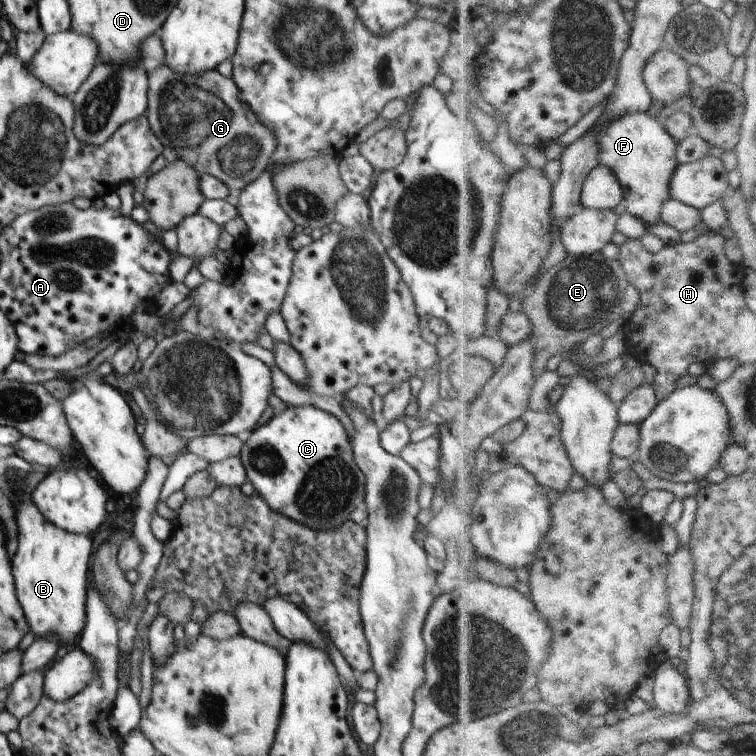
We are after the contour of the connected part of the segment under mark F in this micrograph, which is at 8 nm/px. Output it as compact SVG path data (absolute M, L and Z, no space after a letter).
M646 111L631 113L614 119L611 126L606 125L600 129L599 144L603 149L600 152L600 161L617 173L625 188L625 200L629 214L643 220L646 227L662 223L662 210L665 208L665 203L673 199L671 185L674 174L681 166L677 158L679 142L672 137L666 124Z

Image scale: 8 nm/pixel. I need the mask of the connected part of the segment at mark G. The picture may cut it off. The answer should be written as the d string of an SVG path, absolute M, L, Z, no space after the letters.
M156 68L150 72L148 82L148 118L150 129L160 145L176 151L187 166L193 167L198 175L210 174L220 180L226 189L230 188L235 194L254 183L271 164L278 140L272 130L269 130L258 119L258 116L241 100L241 93L230 78L225 78L217 70L207 71L204 75L178 75L170 68Z

